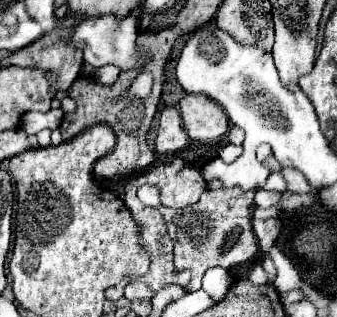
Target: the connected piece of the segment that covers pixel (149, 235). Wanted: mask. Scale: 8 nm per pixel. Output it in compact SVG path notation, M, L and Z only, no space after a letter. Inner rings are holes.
M141 175L131 179L127 185L125 185L125 205L127 209L131 211L137 227L139 227L139 245L149 253L151 257L151 265L149 265L149 271L137 279L133 279L127 287L125 287L125 299L129 301L137 301L137 299L151 299L163 285L181 285L181 287L187 287L191 279L191 273L189 270L175 271L175 265L173 265L173 241L167 233L167 225L165 225L165 219L163 215L159 213L159 209L153 209L153 207L145 207L139 199L137 199L137 189L141 185Z

